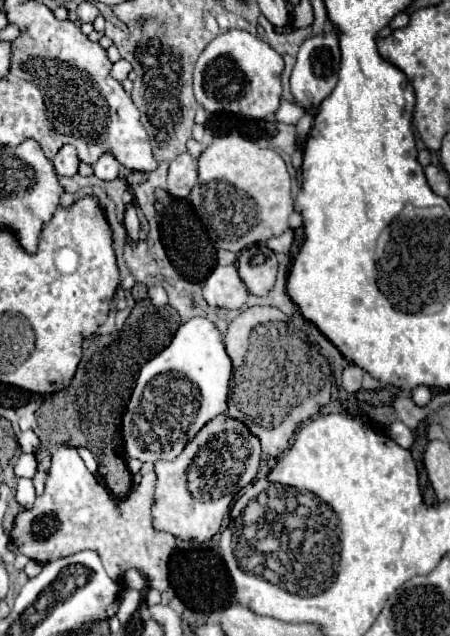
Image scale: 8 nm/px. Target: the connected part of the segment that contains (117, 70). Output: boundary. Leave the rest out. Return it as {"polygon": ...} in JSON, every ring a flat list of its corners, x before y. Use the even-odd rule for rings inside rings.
{"polygon":[[119,59,119,61,113,63,113,67,111,67,111,77,117,79,117,81,125,81,127,75,129,75,129,71,131,71,131,65,129,65,125,59]]}

